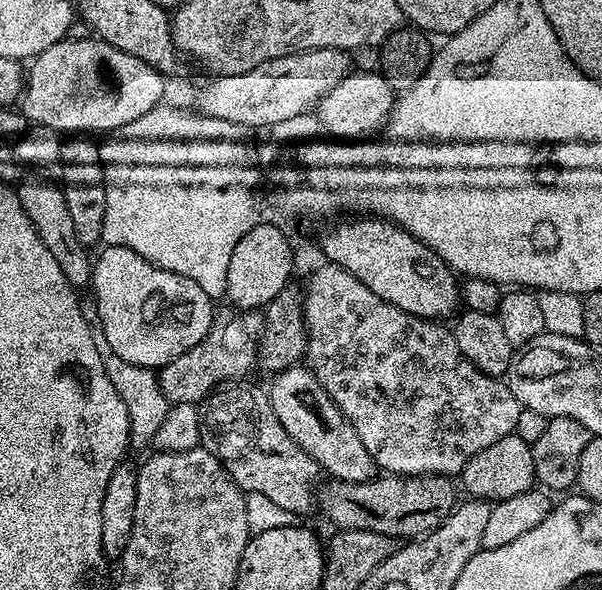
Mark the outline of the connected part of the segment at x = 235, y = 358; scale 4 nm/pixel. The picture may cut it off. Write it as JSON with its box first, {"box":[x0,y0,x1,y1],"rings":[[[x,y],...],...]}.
{"box":[157,310,263,405],"rings":[[[219,310],[208,333],[188,353],[180,353],[176,361],[157,372],[158,387],[170,405],[201,404],[211,391],[243,378],[242,374],[256,363],[258,340],[262,337],[263,316],[257,310]]]}

